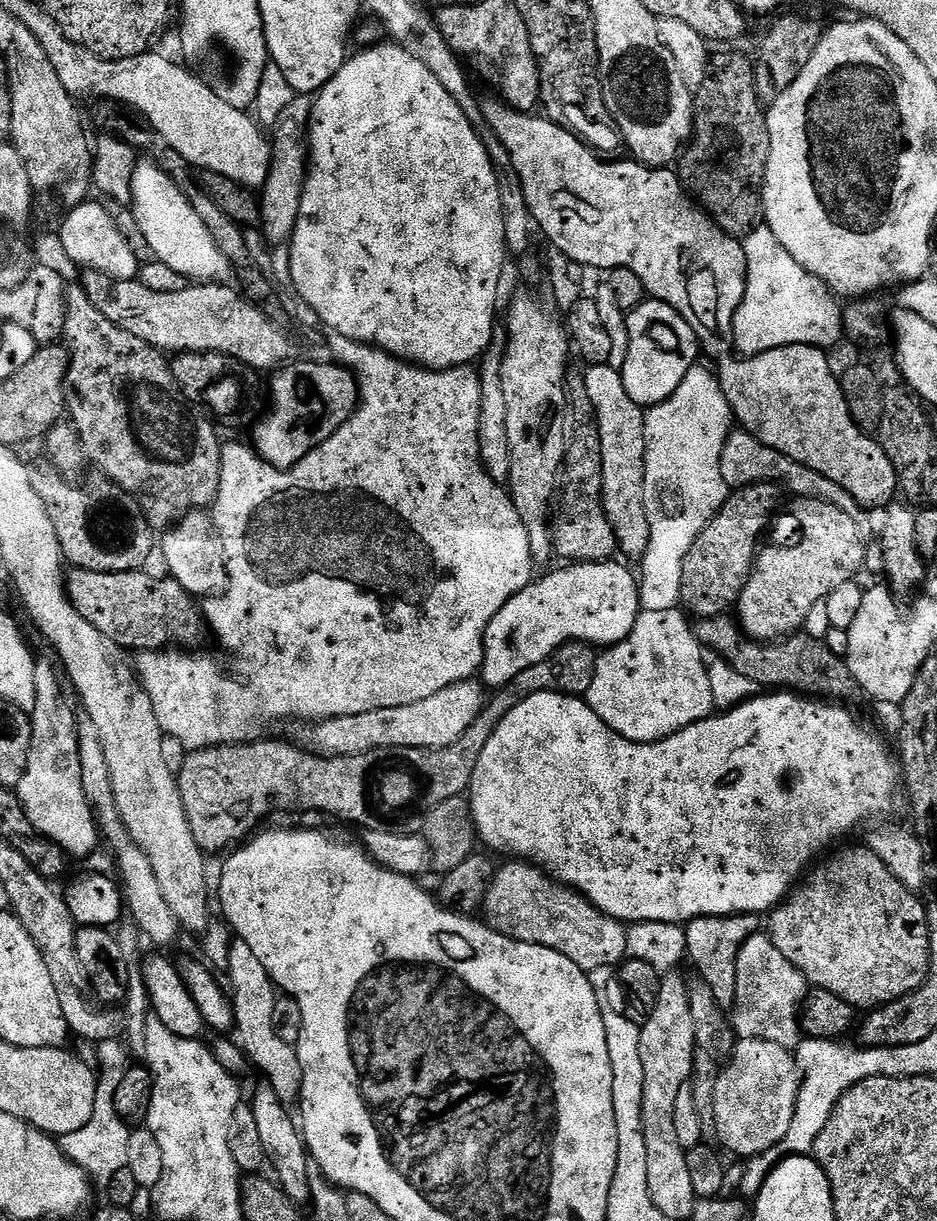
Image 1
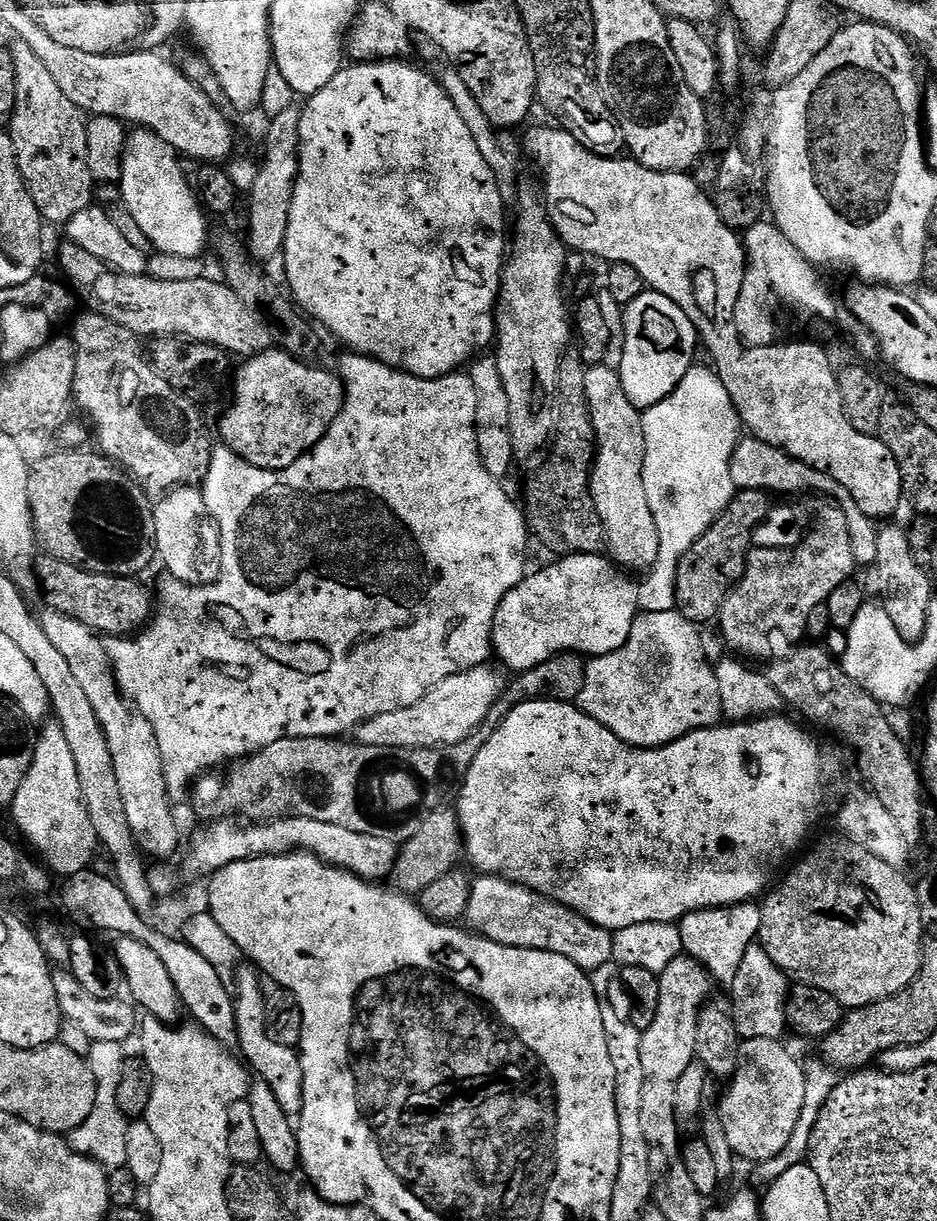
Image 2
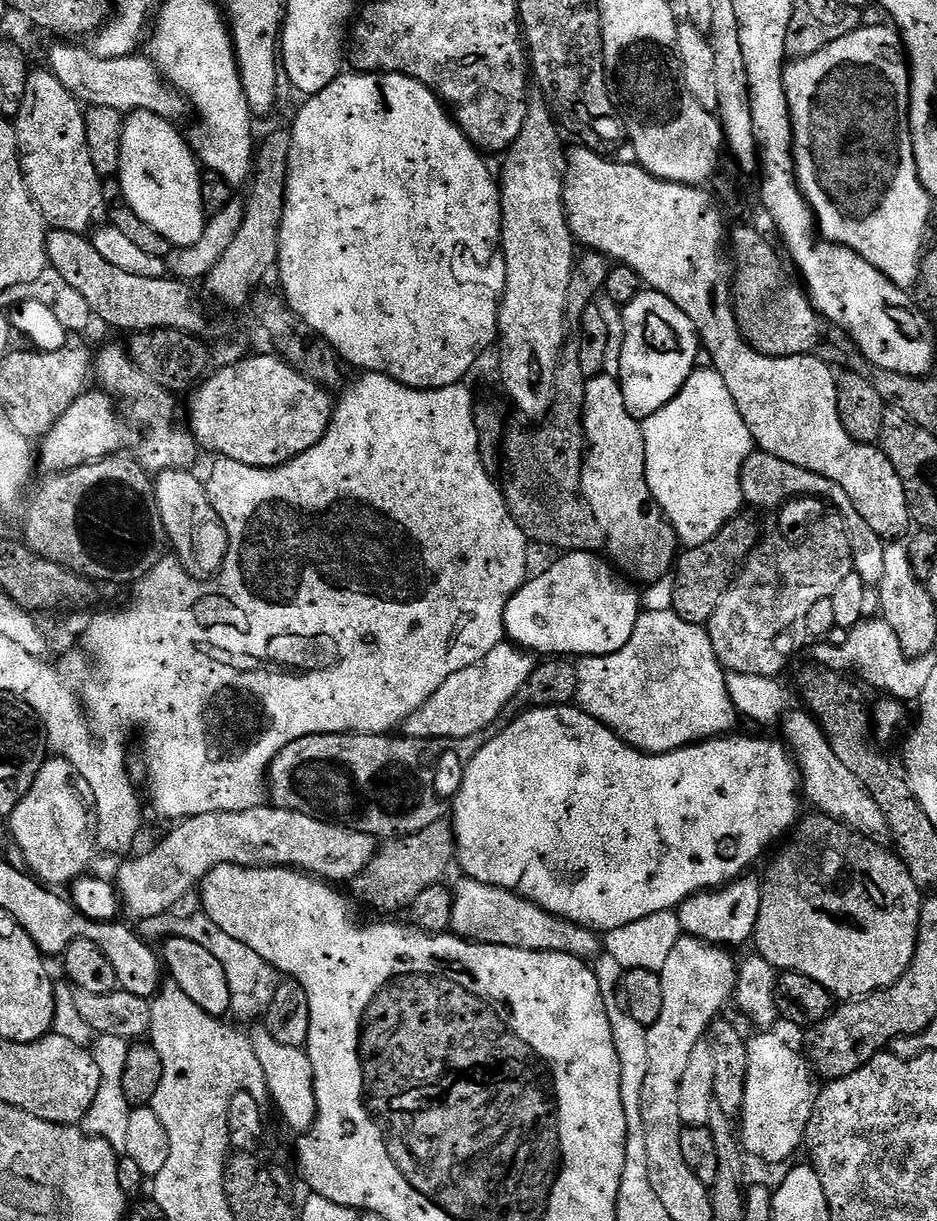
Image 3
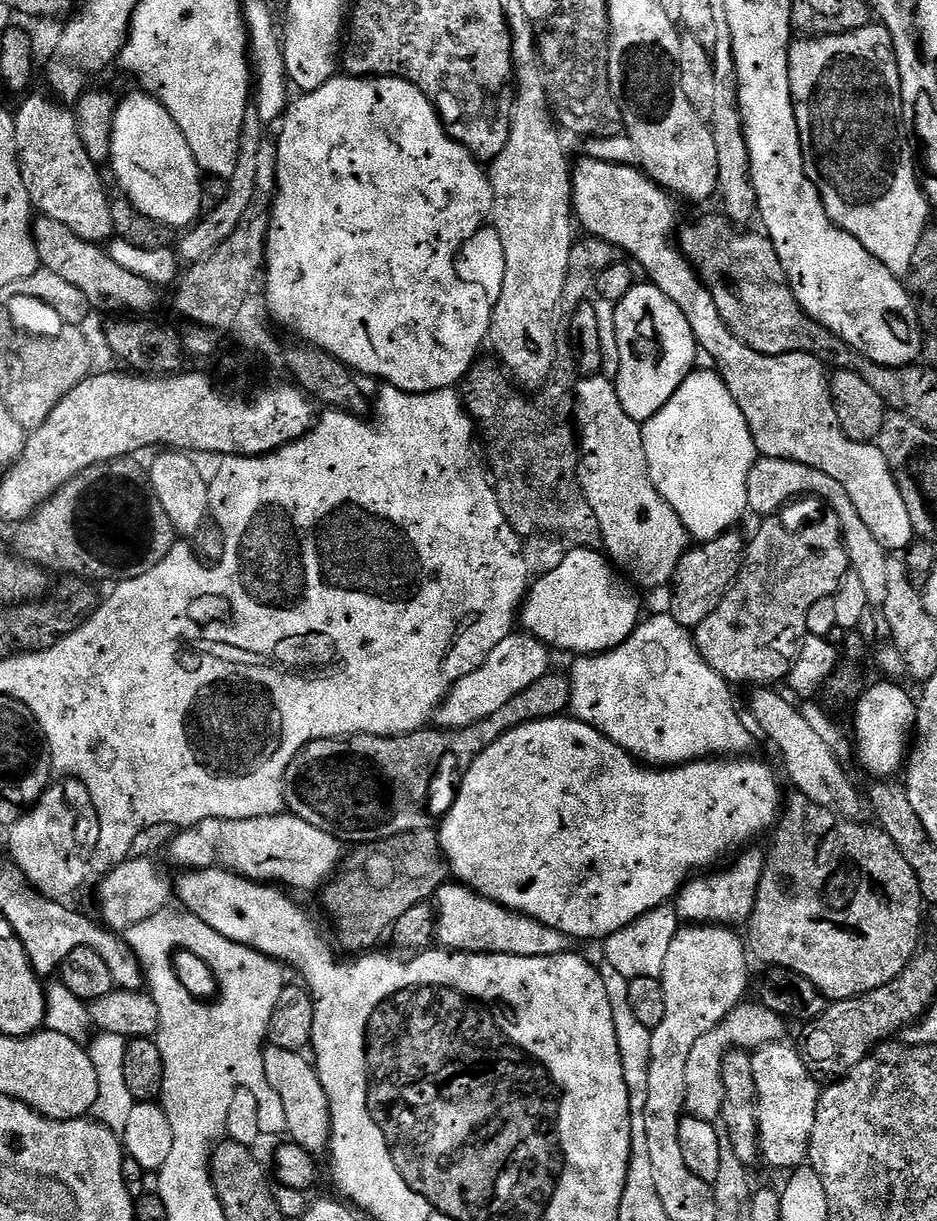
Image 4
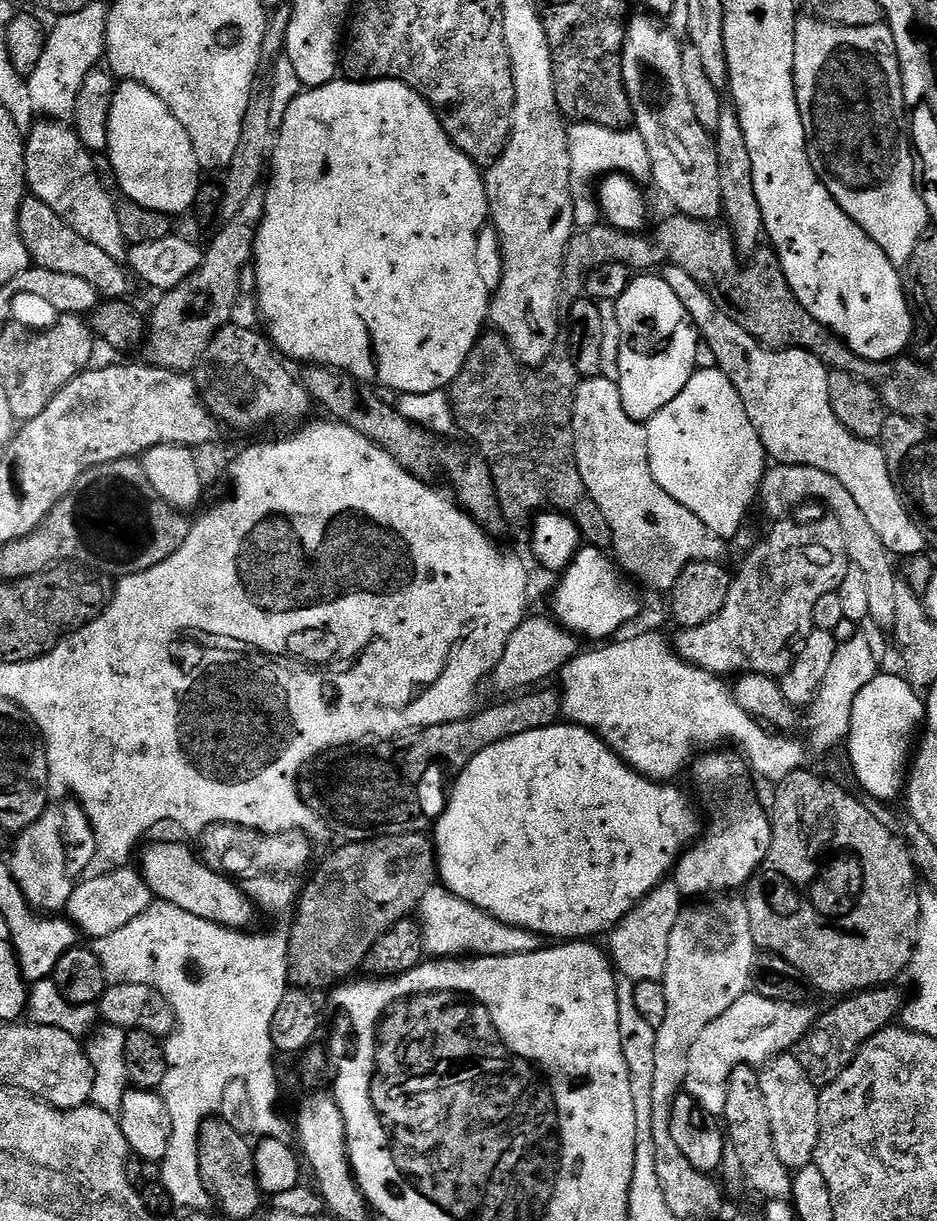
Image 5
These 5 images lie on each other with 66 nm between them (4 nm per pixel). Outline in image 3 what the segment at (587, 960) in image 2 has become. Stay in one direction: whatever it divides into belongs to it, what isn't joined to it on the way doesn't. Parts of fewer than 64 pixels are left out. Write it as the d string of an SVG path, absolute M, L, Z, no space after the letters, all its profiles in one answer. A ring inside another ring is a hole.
M460 878L460 881L454 884L451 931L460 939L469 940L473 944L493 944L531 952L570 954L585 962L595 961L602 952L601 937L589 928L582 928L568 920L551 916L515 893L467 878Z

